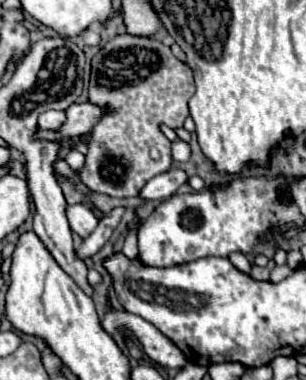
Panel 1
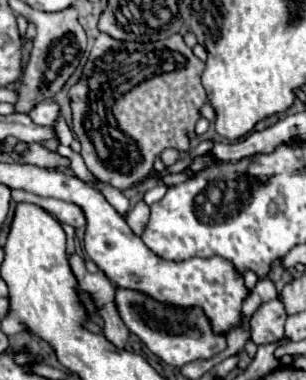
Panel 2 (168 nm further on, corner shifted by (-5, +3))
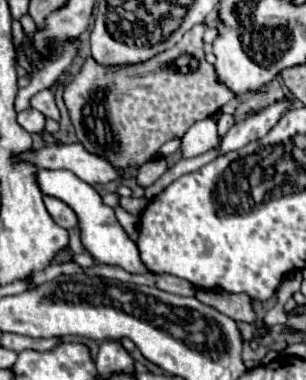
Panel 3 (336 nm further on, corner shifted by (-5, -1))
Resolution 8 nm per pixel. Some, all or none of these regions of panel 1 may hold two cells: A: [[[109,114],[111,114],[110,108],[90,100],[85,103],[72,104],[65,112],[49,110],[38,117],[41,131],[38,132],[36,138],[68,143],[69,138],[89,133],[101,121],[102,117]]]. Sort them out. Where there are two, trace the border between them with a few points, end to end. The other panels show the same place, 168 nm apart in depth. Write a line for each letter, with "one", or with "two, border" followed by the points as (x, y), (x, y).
A: two, border (65, 112), (65, 121), (57, 131), (41, 129)

